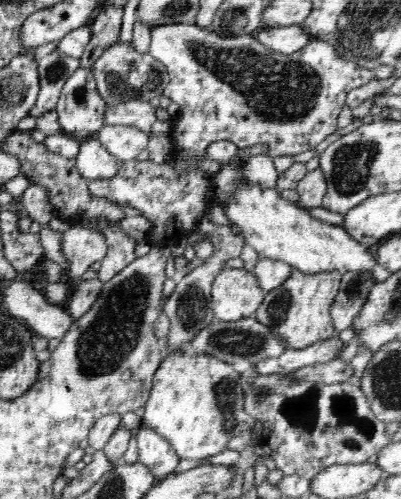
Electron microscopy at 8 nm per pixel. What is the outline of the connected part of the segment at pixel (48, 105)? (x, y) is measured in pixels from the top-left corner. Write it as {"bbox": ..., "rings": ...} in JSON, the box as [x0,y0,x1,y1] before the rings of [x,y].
{"bbox":[30,50,80,117],"rings":[[[53,50],[38,62],[39,93],[35,105],[30,109],[31,117],[39,117],[55,110],[62,87],[79,67],[80,60]]]}

